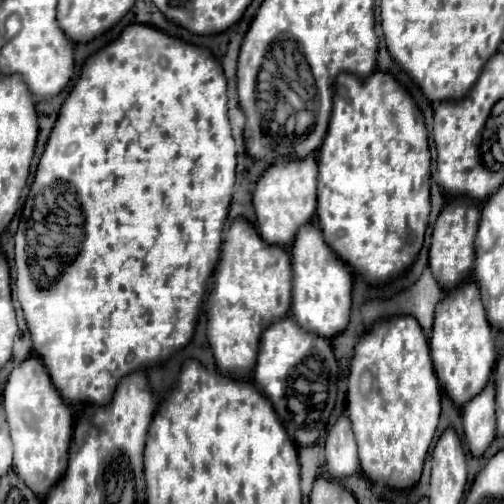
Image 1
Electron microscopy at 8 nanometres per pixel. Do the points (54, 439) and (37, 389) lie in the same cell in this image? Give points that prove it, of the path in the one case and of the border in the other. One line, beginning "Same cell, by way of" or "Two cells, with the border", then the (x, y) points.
Same cell, by way of (48, 397)

